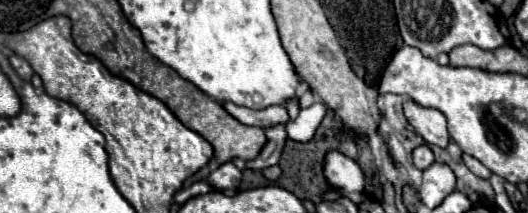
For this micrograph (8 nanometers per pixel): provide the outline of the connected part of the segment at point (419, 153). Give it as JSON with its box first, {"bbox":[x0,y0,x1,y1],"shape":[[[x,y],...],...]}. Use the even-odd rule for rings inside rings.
{"bbox":[412,145,434,169],"shape":[[[418,145],[418,147],[412,151],[412,163],[414,163],[414,167],[418,167],[418,169],[430,167],[430,165],[434,163],[434,155],[432,155],[430,147],[428,147],[428,145]]]}

